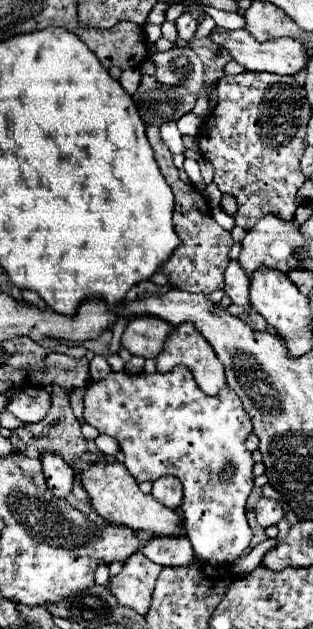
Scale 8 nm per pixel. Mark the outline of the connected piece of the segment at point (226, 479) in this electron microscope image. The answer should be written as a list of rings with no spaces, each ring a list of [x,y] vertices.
[[[176,366],[166,374],[128,374],[110,372],[104,380],[94,382],[84,396],[84,420],[98,432],[114,436],[126,456],[124,466],[138,480],[156,480],[162,474],[180,478],[184,486],[184,530],[196,556],[210,566],[230,566],[240,558],[250,540],[252,530],[246,520],[246,498],[252,490],[252,454],[246,450],[246,436],[252,432],[252,422],[242,408],[242,402],[228,386],[218,396],[208,396],[194,382],[186,366]]]

